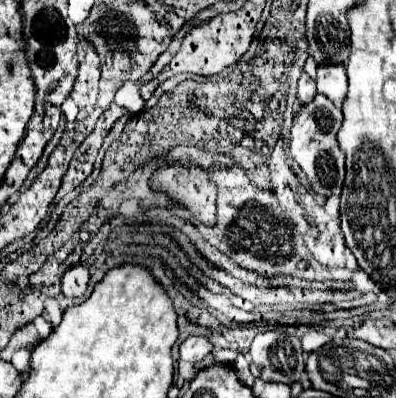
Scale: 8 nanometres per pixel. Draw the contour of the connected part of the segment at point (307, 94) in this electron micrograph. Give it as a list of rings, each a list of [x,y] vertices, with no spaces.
[[[302,73],[300,81],[298,81],[298,93],[296,93],[298,101],[300,101],[302,105],[306,105],[308,101],[312,101],[314,95],[316,95],[316,83],[314,83],[306,73]]]

